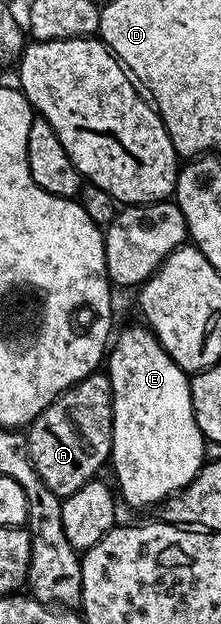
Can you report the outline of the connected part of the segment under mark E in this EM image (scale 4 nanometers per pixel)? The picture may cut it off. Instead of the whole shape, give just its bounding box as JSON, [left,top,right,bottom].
[106,324,205,509]

